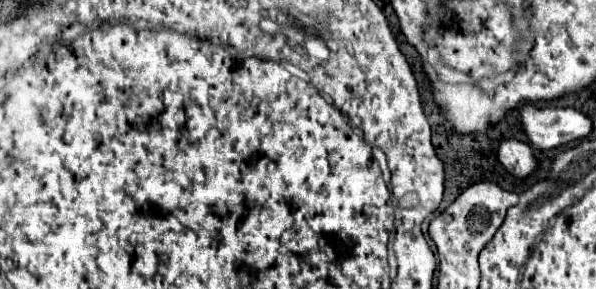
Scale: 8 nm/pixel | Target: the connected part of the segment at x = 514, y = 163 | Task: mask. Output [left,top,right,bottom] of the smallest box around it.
[497,139,537,177]

